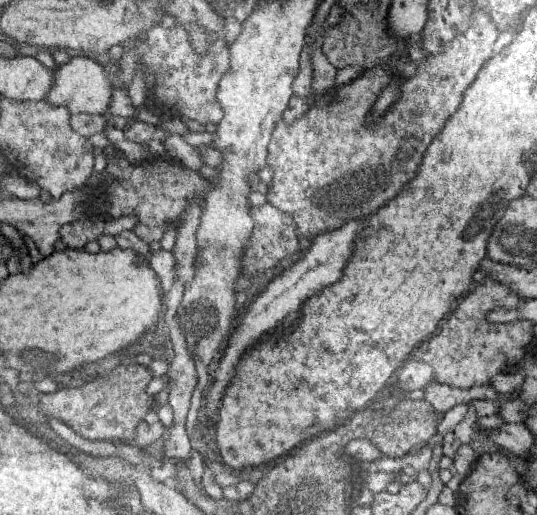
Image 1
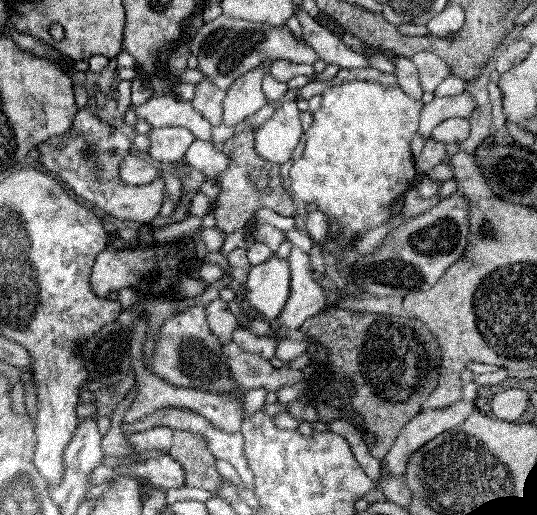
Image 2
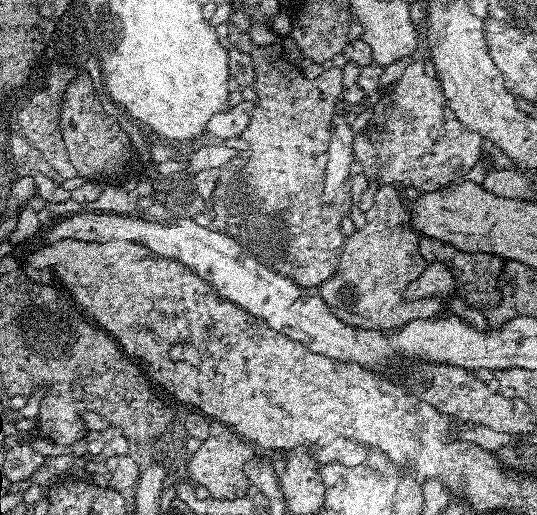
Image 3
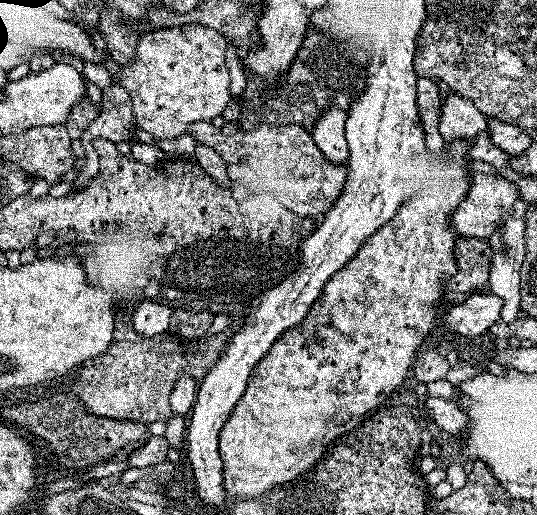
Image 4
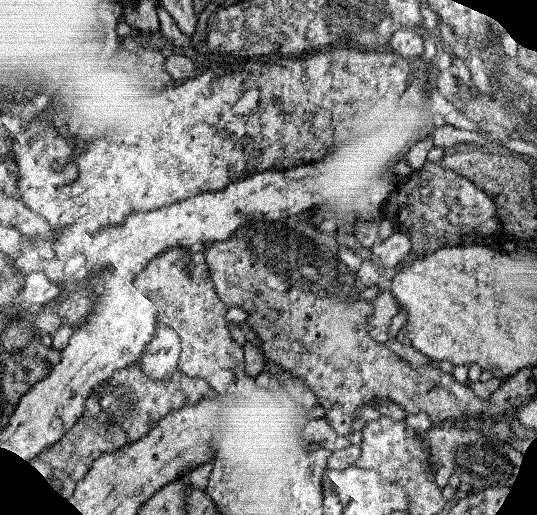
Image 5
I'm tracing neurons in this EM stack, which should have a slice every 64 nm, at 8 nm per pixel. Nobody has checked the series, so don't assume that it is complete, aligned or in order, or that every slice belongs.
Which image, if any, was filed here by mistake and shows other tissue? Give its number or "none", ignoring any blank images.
2

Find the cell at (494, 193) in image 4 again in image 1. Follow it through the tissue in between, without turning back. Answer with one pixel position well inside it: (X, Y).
(533, 233)

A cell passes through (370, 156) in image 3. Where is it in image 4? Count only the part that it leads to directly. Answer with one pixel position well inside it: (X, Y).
(290, 166)

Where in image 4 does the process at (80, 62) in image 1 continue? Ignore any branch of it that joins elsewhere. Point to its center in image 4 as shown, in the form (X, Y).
(47, 97)

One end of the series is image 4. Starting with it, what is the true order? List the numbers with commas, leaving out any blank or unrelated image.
4, 5, 3, 1

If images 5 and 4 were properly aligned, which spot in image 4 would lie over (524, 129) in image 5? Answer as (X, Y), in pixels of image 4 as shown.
(99, 495)

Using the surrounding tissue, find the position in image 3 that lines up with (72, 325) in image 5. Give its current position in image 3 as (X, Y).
(460, 380)

